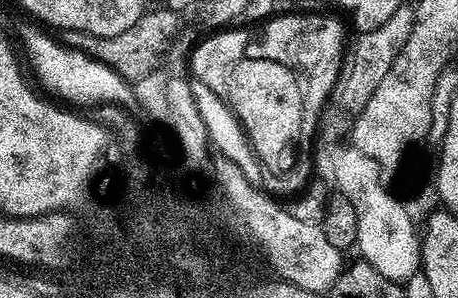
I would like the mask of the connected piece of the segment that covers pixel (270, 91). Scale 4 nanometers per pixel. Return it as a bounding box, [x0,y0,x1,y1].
[228,56,301,170]

